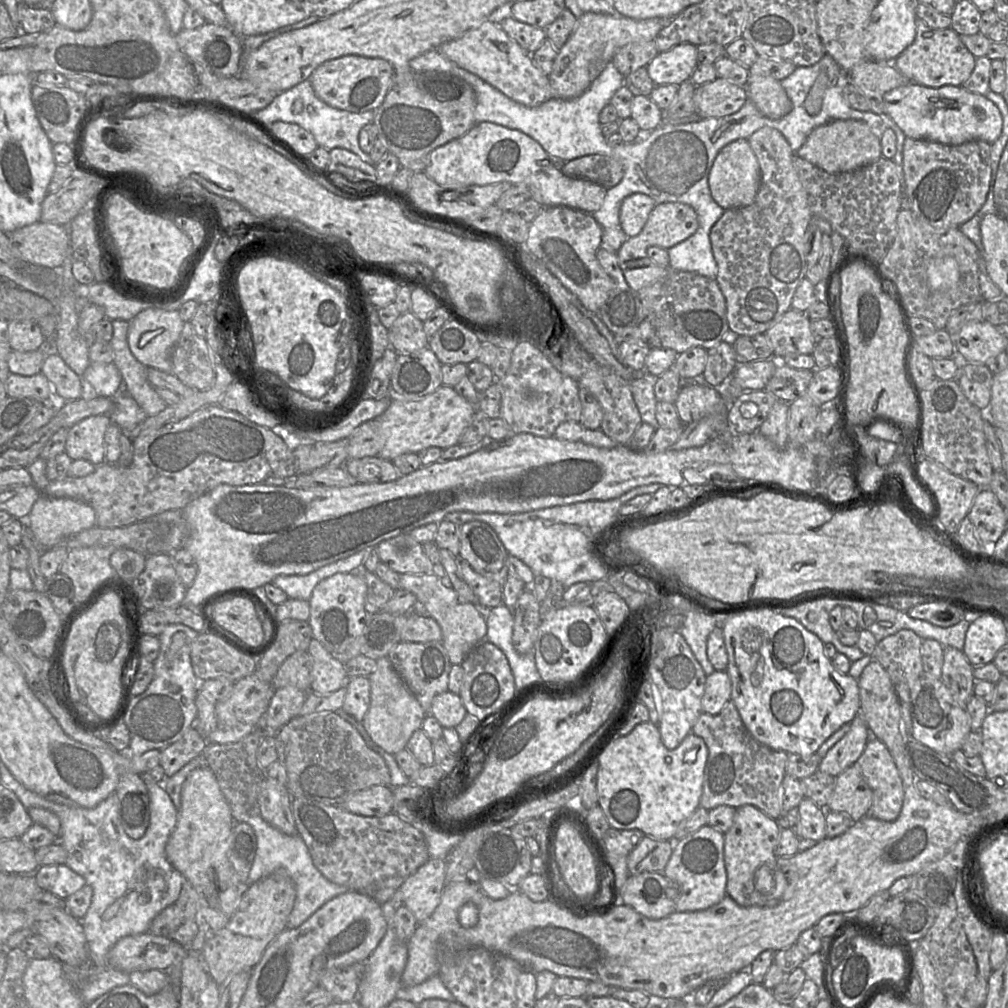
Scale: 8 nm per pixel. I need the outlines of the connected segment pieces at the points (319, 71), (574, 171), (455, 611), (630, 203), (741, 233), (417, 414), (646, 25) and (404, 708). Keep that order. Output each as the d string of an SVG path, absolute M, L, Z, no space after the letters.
M345 55L320 64L309 81L316 96L330 107L352 113L374 111L380 107L389 91L393 67L385 59Z
M601 154L567 161L561 171L568 177L587 179L606 189L616 186L624 175L623 165L619 160Z
M401 574L399 582L401 588L409 590L417 596L421 608L440 625L442 630L442 642L447 650L452 665L461 664L469 652L476 645L486 639L487 623L486 618L482 613L482 609L489 608L479 606L478 600L477 604L462 601L457 592L451 586L447 586L441 578L434 574Z
M634 193L622 201L619 219L627 237L637 236L641 232L655 205L651 197L642 193Z
M765 126L747 139L759 163L760 186L752 204L727 209L713 225L710 242L718 266L715 277L726 302L726 318L730 332L736 335L764 334L791 308L793 295L806 277L806 256L809 251L807 229L812 220L807 194L794 168L793 150L778 130Z
M444 384L420 400L392 399L389 407L374 419L383 435L383 448L378 456L393 460L403 453L418 453L432 446L442 449L453 446L459 443L475 412L475 406Z
M593 12L582 15L566 42L558 49L548 75L552 98L573 99L580 96L611 62L618 49L632 42L654 40L658 33L671 23L672 18L655 17L637 20L620 14Z
M387 656L377 659L375 671L367 677L371 687L370 705L362 725L377 746L394 755L406 748L412 734L421 728L427 713Z

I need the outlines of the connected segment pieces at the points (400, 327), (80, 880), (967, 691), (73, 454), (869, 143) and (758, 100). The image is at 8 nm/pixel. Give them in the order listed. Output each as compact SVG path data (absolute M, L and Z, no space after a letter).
M411 311L402 312L388 329L391 346L398 353L412 353L428 346L423 321Z
M65 864L39 866L33 873L42 890L66 899L86 885L86 880Z
M952 647L944 648L941 680L954 699L964 708L974 696L976 679L973 670L974 667L961 650Z
M109 415L83 419L68 429L65 453L74 460L87 460L98 466L105 463L104 436L112 424Z
M835 120L815 128L796 152L801 158L828 173L848 172L882 157L880 137L861 120Z
M749 76L744 88L749 100L764 116L770 119L780 119L793 108L780 80L773 77Z

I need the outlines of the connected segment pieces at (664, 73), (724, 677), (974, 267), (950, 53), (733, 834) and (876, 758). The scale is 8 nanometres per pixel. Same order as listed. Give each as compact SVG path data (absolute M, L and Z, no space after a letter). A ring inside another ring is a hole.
M684 43L659 52L646 69L655 85L679 85L690 79L698 64L697 46Z
M715 670L708 675L701 701L702 712L718 714L731 699L731 681L726 671Z
M901 209L897 215L897 234L892 246L880 262L884 275L892 279L900 292L903 304L910 316L930 320L938 329L944 329L951 313L957 308L983 302L979 278L983 271L981 252L959 228L950 228L943 233L930 232L923 228L911 210ZM953 257L959 269L956 284L947 291L934 291L928 283L926 269L932 258Z
M916 20L916 37L893 62L892 65L909 81L926 87L945 85L962 86L974 70L976 57L961 41L952 28L933 29L923 20Z
M744 805L736 808L731 828L724 833L724 861L727 872L727 896L731 897L742 907L773 906L775 901L773 893L776 890L775 882L775 848L778 844L781 828L775 819L768 817L753 805ZM767 865L772 868L773 887L769 894L759 892L755 887L756 870Z
M871 738L853 766L860 770L873 793L870 815L886 822L896 820L903 805L904 787L887 746Z

